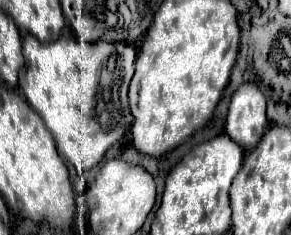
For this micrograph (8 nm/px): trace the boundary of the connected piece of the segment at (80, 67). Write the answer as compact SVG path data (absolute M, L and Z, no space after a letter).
M31 34L23 38L25 66L19 70L19 88L53 134L59 154L67 156L79 174L99 164L93 148L93 136L99 130L97 120L93 120L93 108L97 104L97 92L101 92L97 76L93 74L97 74L105 58L105 50L99 48L101 46L85 46L77 42L77 38L59 38L57 42L37 42Z

